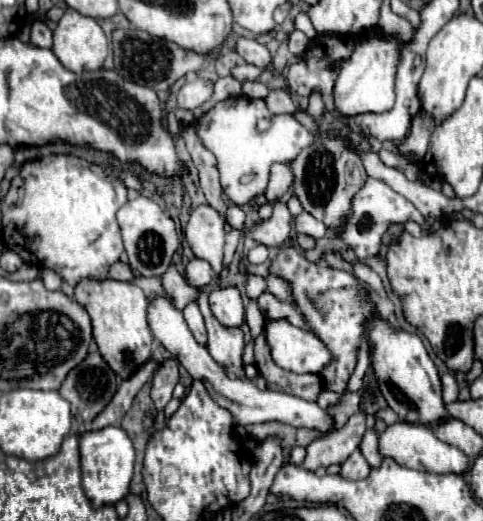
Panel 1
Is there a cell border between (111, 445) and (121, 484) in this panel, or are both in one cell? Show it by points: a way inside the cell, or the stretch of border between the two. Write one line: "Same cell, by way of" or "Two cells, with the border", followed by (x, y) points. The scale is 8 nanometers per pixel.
Same cell, by way of (125, 460)

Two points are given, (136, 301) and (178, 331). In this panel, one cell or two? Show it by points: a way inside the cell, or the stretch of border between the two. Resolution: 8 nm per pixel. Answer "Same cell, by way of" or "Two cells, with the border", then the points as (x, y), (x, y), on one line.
Two cells, with the border (149, 303), (147, 311), (147, 321), (154, 340)

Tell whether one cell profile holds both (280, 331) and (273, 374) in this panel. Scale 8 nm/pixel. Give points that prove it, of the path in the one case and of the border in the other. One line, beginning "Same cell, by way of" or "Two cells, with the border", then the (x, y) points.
Two cells, with the border (263, 331), (265, 331), (268, 344), (270, 345), (272, 358), (280, 368), (295, 372), (296, 374), (320, 373)

